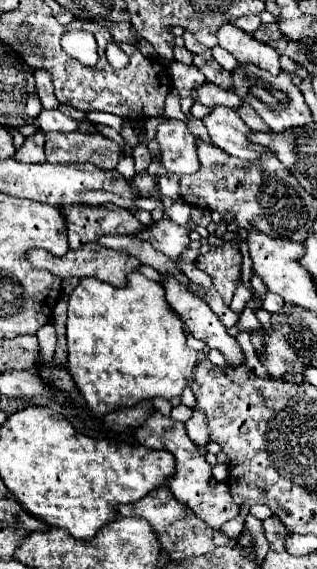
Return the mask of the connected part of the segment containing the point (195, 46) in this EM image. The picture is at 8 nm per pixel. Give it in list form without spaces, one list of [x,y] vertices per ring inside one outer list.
[[[185,31],[183,39],[185,39],[185,47],[187,47],[193,55],[203,55],[203,57],[211,59],[211,49],[207,49],[205,45],[201,45],[201,43],[195,39],[195,35],[193,35],[191,31]]]

